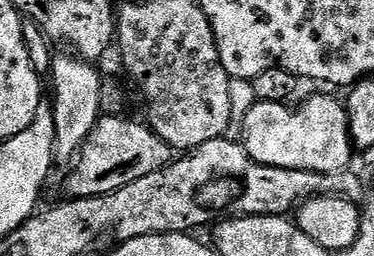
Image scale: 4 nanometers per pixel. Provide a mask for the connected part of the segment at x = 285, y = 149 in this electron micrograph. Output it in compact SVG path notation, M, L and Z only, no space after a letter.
M315 95L300 107L256 101L242 123L241 142L249 157L261 165L281 169L309 169L317 173L345 171L352 166L351 130L347 109L331 95Z

